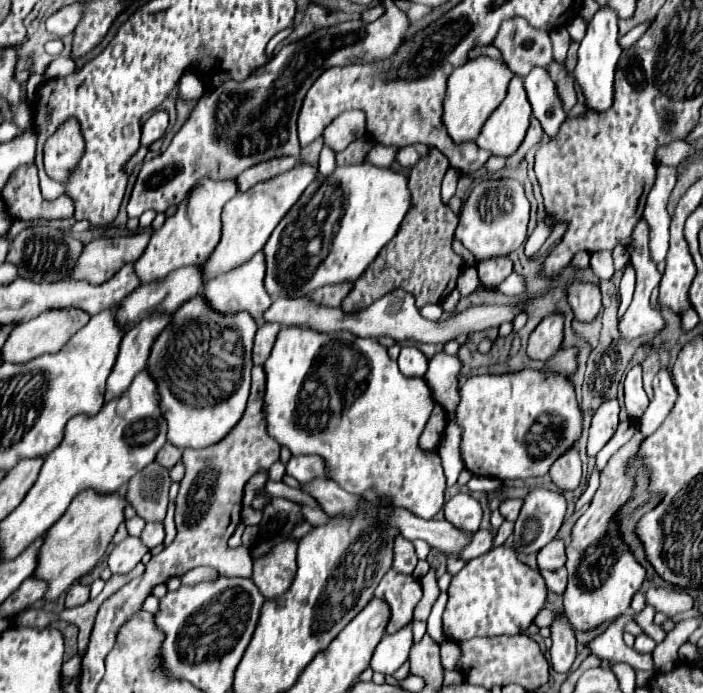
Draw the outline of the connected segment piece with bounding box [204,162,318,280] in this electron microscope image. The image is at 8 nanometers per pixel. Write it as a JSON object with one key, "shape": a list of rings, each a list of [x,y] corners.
{"shape":[[[298,162],[292,170],[278,178],[270,178],[266,182],[258,182],[248,192],[236,194],[222,212],[222,240],[212,252],[212,256],[206,260],[206,280],[214,278],[222,272],[228,272],[232,268],[242,266],[248,262],[256,252],[260,252],[270,238],[272,230],[278,226],[278,222],[286,216],[286,212],[298,202],[302,192],[308,188],[308,184],[316,178],[318,168],[308,162]]]}

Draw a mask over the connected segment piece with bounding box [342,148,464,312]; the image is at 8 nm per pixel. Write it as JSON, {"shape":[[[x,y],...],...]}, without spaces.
{"shape":[[[430,148],[428,156],[424,156],[410,172],[410,192],[412,192],[412,208],[406,214],[398,234],[384,248],[384,252],[368,266],[354,282],[352,292],[342,302],[344,312],[358,312],[374,304],[384,294],[402,288],[416,298],[416,306],[422,308],[426,304],[442,304],[442,300],[456,288],[456,278],[462,272],[464,260],[452,250],[454,230],[458,226],[458,216],[440,200],[440,184],[450,168],[450,162],[436,148]]]}

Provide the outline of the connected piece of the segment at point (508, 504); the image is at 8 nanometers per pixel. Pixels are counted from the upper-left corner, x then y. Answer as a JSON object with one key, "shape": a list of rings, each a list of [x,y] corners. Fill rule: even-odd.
{"shape":[[[506,500],[506,502],[502,502],[502,506],[500,506],[500,514],[506,518],[506,520],[510,520],[510,522],[514,522],[516,518],[518,518],[518,514],[520,514],[520,508],[522,508],[522,500]]]}

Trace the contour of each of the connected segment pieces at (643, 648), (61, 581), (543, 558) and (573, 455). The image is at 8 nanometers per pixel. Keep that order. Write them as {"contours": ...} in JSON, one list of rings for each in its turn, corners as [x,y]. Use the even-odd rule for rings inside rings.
{"contours":[[[[638,634],[634,642],[634,650],[638,652],[652,652],[656,648],[656,642],[648,634]]],[[[86,490],[86,494],[78,494],[74,502],[70,504],[70,510],[58,520],[50,530],[48,538],[40,552],[40,562],[36,568],[36,576],[48,582],[48,594],[46,600],[58,598],[64,590],[68,590],[78,578],[88,574],[106,554],[108,544],[112,542],[112,536],[116,534],[118,526],[124,522],[124,508],[126,498],[118,494],[94,494],[94,490]]],[[[552,540],[546,548],[538,552],[538,568],[540,570],[558,570],[566,564],[566,552],[562,540]]],[[[576,446],[570,448],[562,458],[558,458],[550,468],[550,478],[560,492],[576,490],[580,484],[580,476],[582,476],[582,462],[578,458]]]]}

